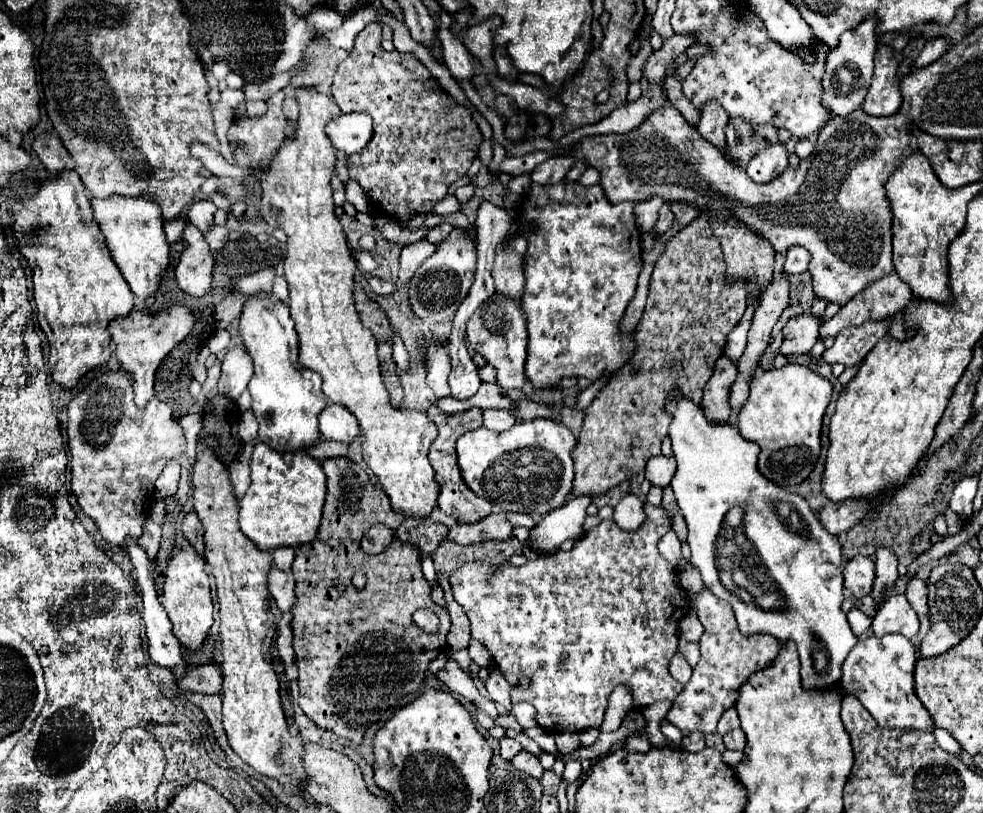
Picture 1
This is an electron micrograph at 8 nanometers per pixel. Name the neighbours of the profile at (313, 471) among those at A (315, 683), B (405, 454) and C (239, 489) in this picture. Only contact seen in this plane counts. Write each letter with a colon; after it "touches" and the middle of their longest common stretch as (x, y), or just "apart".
A: touches (323, 508)
B: apart
C: touches (249, 473)

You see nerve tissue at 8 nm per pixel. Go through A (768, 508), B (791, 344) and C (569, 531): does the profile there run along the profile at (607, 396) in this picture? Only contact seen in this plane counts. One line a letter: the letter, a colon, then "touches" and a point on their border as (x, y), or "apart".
A: touches (670, 414)
B: apart
C: touches (582, 495)

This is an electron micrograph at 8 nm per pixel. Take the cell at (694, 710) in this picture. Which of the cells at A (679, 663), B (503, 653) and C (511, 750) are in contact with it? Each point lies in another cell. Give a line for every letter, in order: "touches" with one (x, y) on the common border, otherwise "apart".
A: touches (690, 677)
B: touches (678, 694)
C: apart

